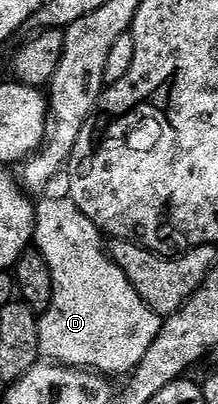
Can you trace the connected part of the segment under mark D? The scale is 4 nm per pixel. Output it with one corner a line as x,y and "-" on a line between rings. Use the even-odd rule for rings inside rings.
69,198
46,200
37,205
34,213
34,244
44,254
54,279
54,297
49,308
41,313
38,321
38,351
47,361
64,364
67,368
93,370
107,377
125,377
142,363
148,346
162,329
158,313
142,301
128,282
124,270
112,259
109,251
102,248
103,233
74,205

